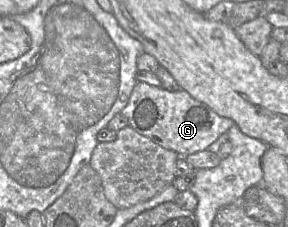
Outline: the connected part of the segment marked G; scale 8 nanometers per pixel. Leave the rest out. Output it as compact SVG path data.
M138 81L127 105L120 113L127 118L128 125L139 134L182 157L207 150L209 145L235 124L232 119L219 116L183 89L168 91L161 86L155 87Z

